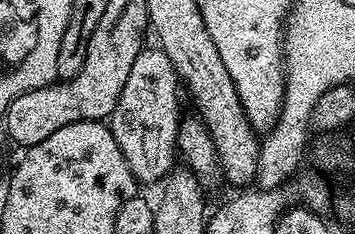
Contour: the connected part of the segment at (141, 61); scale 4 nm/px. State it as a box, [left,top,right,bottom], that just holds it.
[107,46,183,184]

